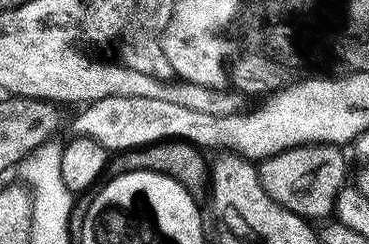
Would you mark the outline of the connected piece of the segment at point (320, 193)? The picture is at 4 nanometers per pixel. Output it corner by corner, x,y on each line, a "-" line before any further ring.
313,143
307,147
288,149
271,159
261,160
258,167
260,185
264,185
264,193
268,193
268,197
272,197
272,201
276,201
276,205
296,213
301,219
307,221
315,221
314,219
329,220
335,214
338,195
341,194
348,183
346,181
345,154
347,155
347,152
343,148
329,147
327,143

